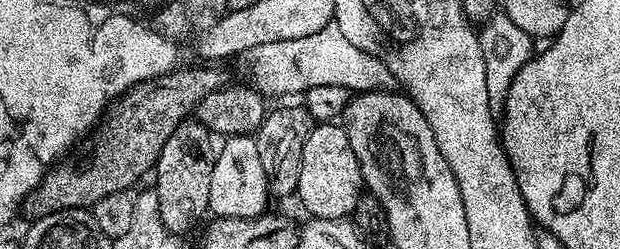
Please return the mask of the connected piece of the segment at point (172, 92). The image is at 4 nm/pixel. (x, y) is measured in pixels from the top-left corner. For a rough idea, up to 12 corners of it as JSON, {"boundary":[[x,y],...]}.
{"boundary":[[179,66],[129,88],[90,160],[51,167],[26,197],[37,218],[134,188],[222,66]]}

